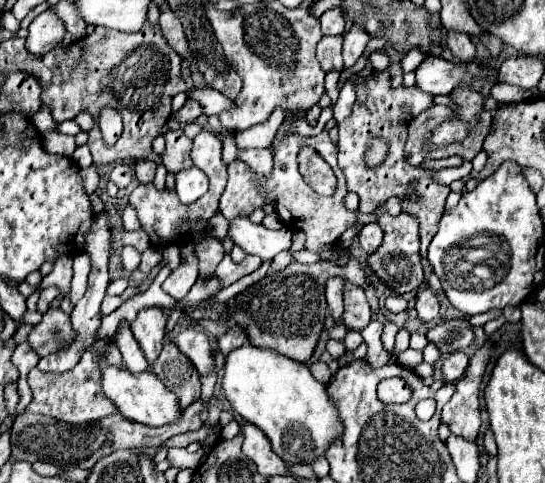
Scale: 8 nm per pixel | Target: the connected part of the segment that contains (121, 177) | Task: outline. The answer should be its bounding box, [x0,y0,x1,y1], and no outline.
[109,163,133,189]

